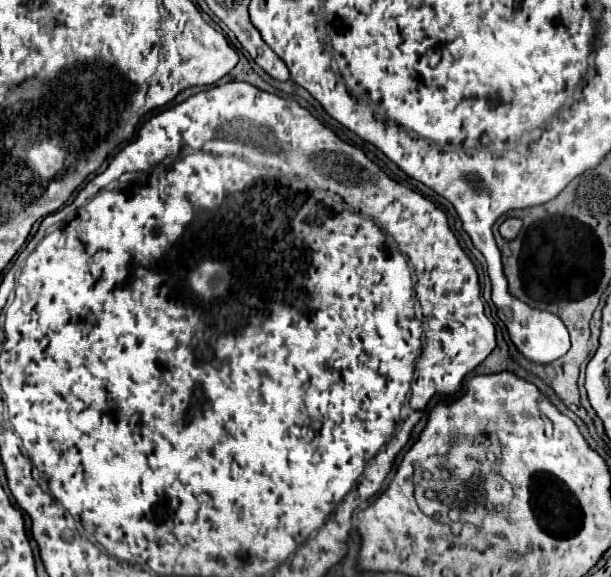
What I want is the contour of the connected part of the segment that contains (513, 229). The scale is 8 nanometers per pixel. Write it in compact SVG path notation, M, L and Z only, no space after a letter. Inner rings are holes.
M509 217L509 219L505 219L503 223L501 223L501 227L499 227L499 231L501 231L501 235L503 235L503 239L507 239L507 241L511 241L511 239L515 239L517 237L517 233L521 231L521 219L515 219L515 217Z

